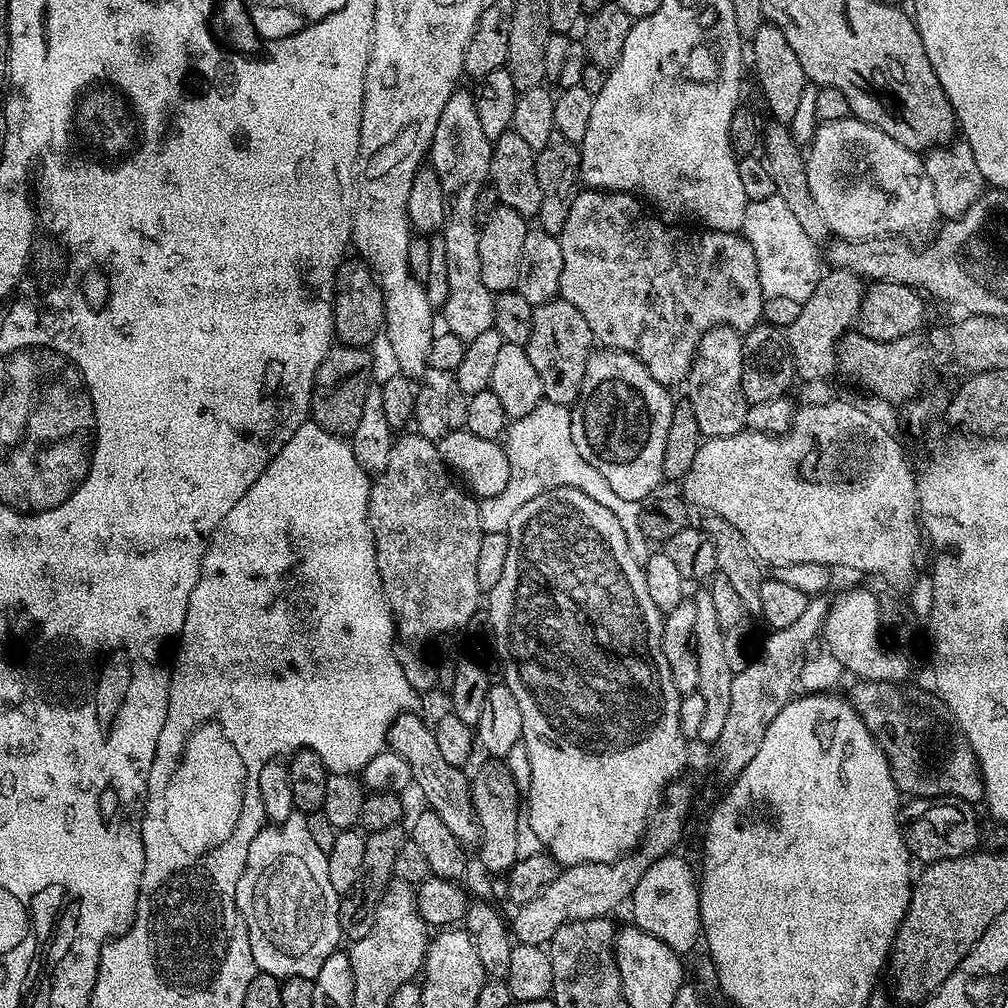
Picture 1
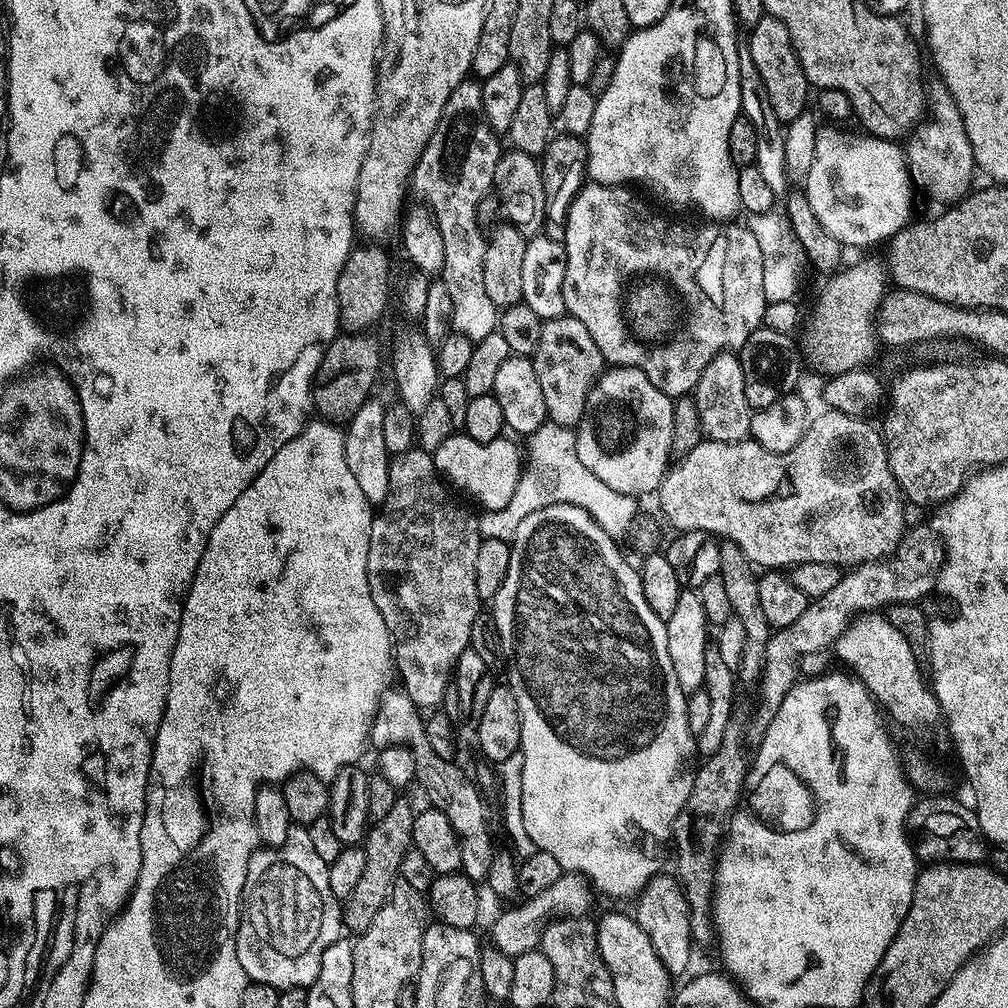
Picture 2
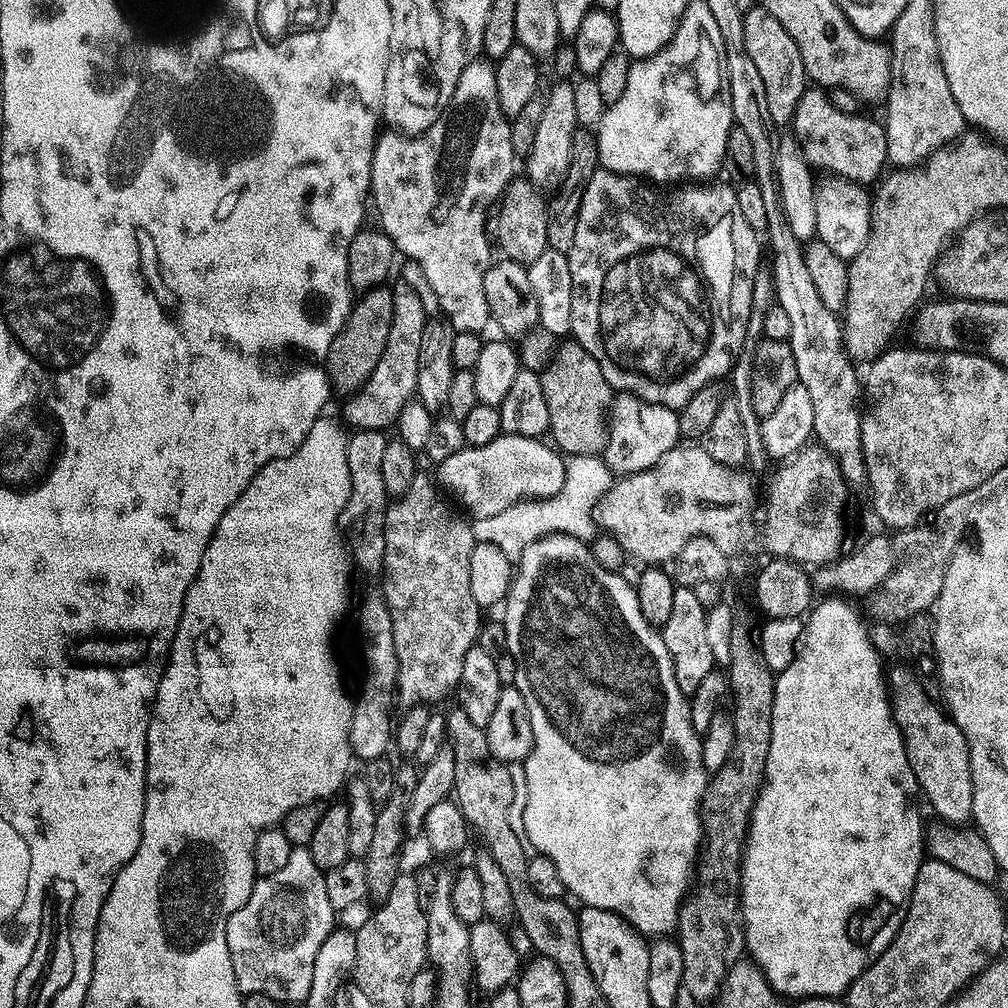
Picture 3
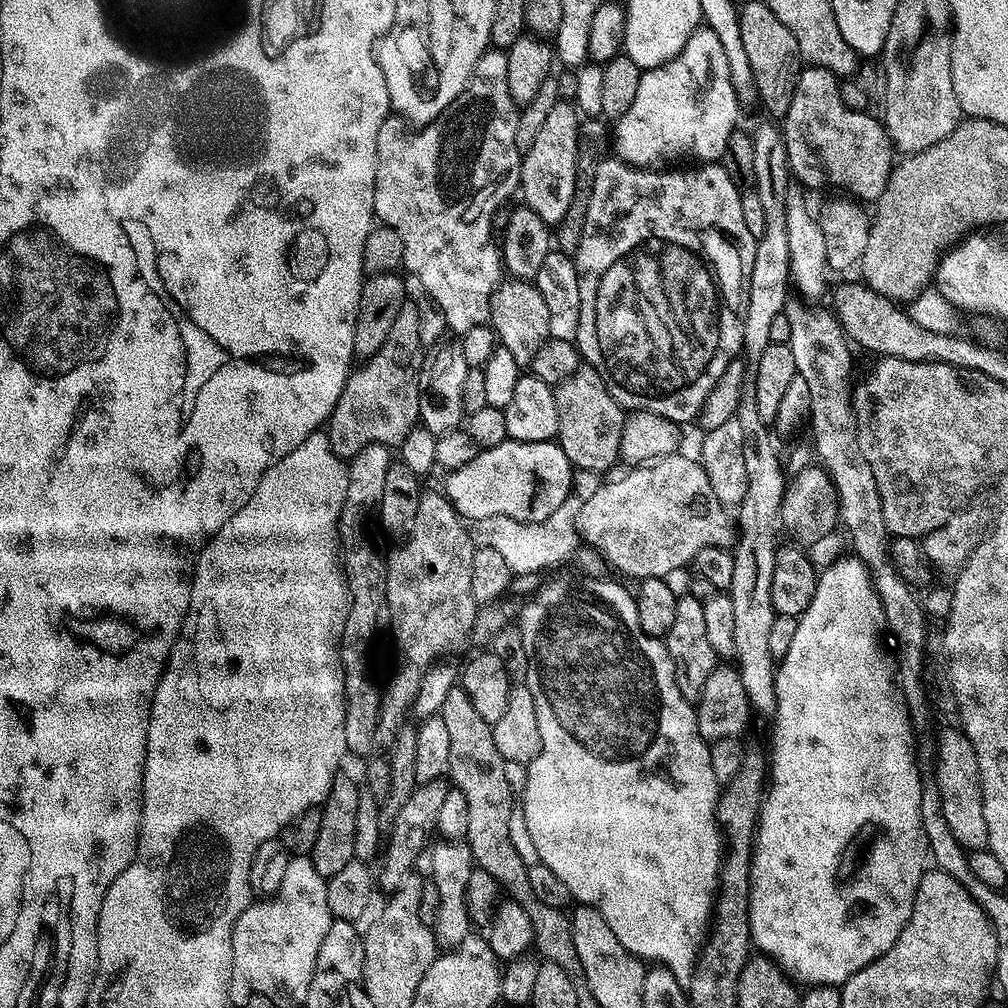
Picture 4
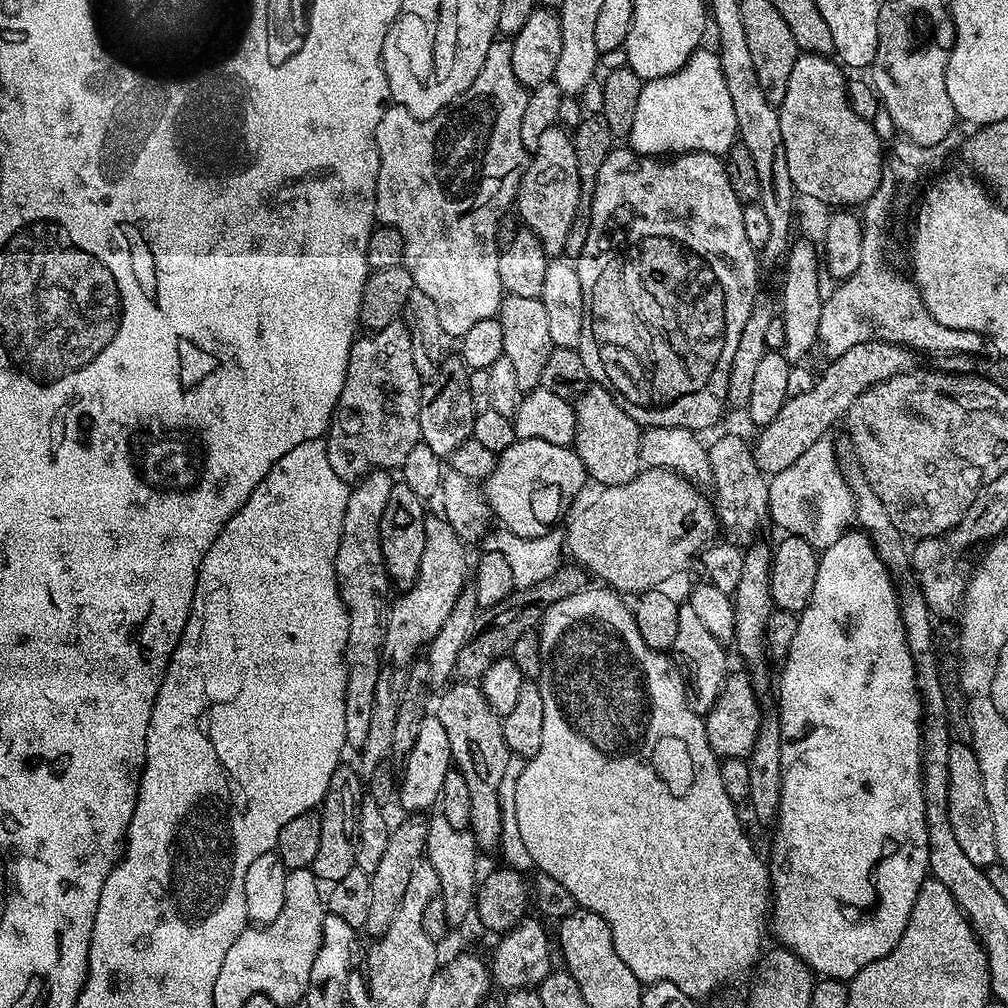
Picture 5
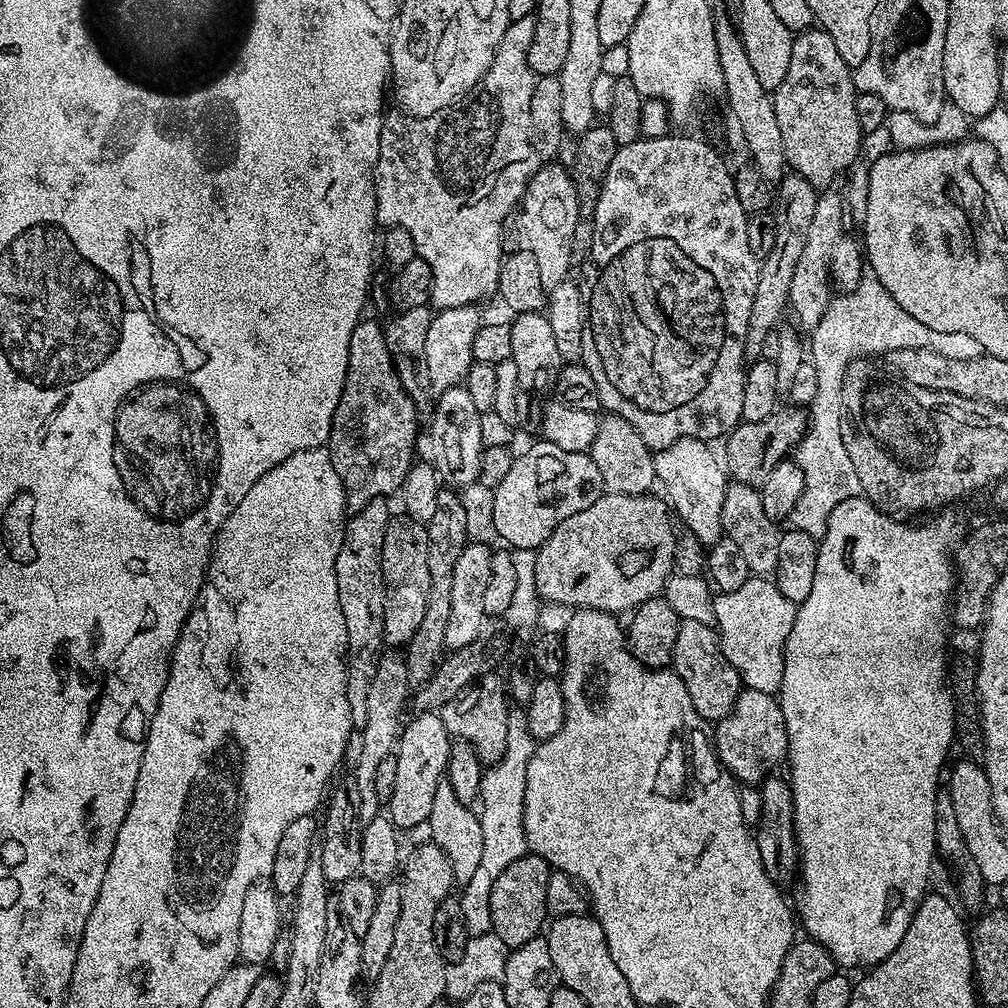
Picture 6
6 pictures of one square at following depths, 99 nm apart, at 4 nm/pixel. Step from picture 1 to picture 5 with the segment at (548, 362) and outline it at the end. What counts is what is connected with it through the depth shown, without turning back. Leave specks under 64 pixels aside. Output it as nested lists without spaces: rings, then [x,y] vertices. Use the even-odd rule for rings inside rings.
[[[589,386],[575,397],[574,409],[576,412],[574,451],[578,454],[578,458],[582,458],[582,466],[588,472],[589,477],[593,481],[597,480],[604,488],[622,486],[634,479],[642,471],[640,462],[641,425],[637,424],[634,418],[630,418],[630,414],[626,414],[626,410],[618,406],[618,402],[614,402],[614,398],[606,389],[599,386]]]

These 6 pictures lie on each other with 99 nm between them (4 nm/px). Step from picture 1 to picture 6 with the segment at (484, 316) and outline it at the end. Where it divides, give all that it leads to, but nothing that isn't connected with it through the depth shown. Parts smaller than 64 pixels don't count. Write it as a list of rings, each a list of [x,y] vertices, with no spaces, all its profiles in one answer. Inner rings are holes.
[[[535,15],[511,21],[506,31],[502,34],[502,42],[498,42],[494,58],[490,62],[486,74],[480,79],[480,83],[473,86],[471,92],[467,96],[457,100],[456,103],[449,104],[448,107],[438,110],[429,116],[413,116],[403,110],[395,110],[396,112],[389,111],[384,117],[382,134],[380,135],[378,162],[376,163],[376,223],[380,226],[401,228],[402,230],[406,230],[406,234],[410,234],[410,238],[414,238],[416,255],[421,256],[428,263],[432,271],[430,300],[437,309],[476,306],[481,303],[479,300],[484,300],[487,296],[495,297],[497,295],[500,286],[500,265],[502,263],[500,231],[504,228],[504,219],[511,212],[513,215],[514,209],[521,203],[525,186],[530,182],[530,178],[542,164],[528,137],[528,127],[530,126],[530,94],[534,94],[534,86],[538,79],[536,73],[532,72],[528,65],[530,42],[534,42],[535,25]]]

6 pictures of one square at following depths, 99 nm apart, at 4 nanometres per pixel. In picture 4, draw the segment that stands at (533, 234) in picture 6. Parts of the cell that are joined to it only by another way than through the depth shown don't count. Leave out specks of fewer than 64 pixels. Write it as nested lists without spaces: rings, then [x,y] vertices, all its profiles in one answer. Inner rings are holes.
[[[558,102],[550,106],[546,122],[538,130],[530,150],[523,153],[520,162],[519,195],[524,195],[523,203],[550,226],[560,223],[566,210],[570,210],[570,202],[576,196],[580,122],[581,117],[578,115],[575,103]]]

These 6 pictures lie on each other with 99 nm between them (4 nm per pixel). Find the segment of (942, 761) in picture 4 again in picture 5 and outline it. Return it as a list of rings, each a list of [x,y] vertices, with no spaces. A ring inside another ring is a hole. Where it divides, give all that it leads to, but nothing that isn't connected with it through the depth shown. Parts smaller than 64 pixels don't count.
[[[953,743],[950,750],[950,826],[954,826],[954,838],[958,847],[974,866],[987,870],[997,863],[998,846],[994,838],[994,818],[990,814],[990,802],[986,802],[982,770],[971,744]]]

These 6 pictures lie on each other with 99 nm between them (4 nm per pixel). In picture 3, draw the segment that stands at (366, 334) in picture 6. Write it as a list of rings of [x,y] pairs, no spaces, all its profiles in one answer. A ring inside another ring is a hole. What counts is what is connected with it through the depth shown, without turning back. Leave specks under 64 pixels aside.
[[[402,278],[391,285],[394,310],[390,318],[390,334],[386,337],[386,350],[374,366],[374,374],[360,387],[360,391],[347,397],[343,419],[353,429],[374,428],[384,430],[395,425],[402,406],[416,394],[418,382],[418,356],[421,353],[422,334],[430,313],[422,306],[422,298]]]

